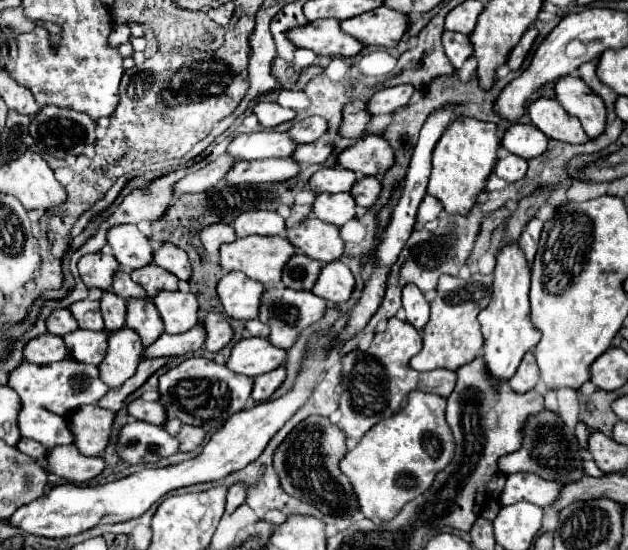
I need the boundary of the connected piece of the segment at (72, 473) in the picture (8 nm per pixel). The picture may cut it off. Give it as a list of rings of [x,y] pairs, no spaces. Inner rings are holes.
[[[58,445],[46,453],[48,473],[54,473],[70,483],[84,483],[102,473],[104,461],[100,457],[86,457],[74,445]]]

